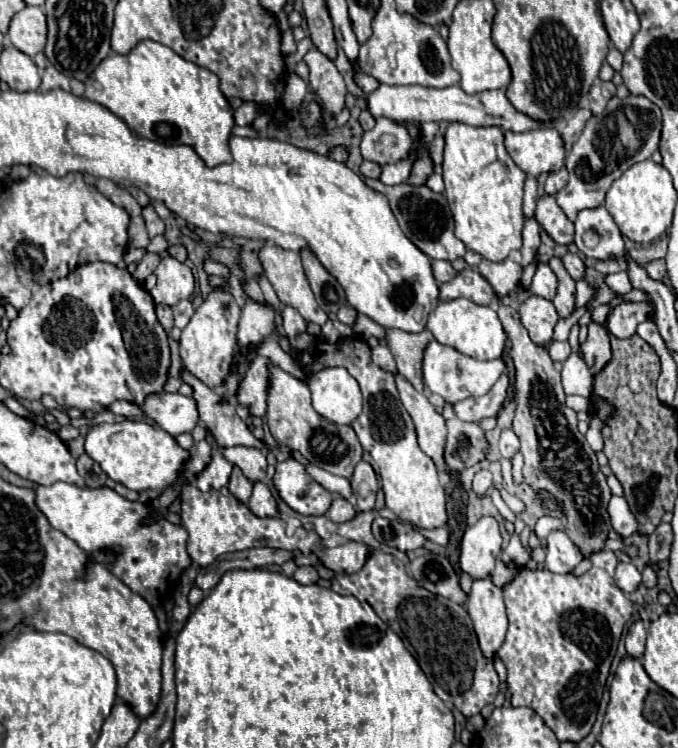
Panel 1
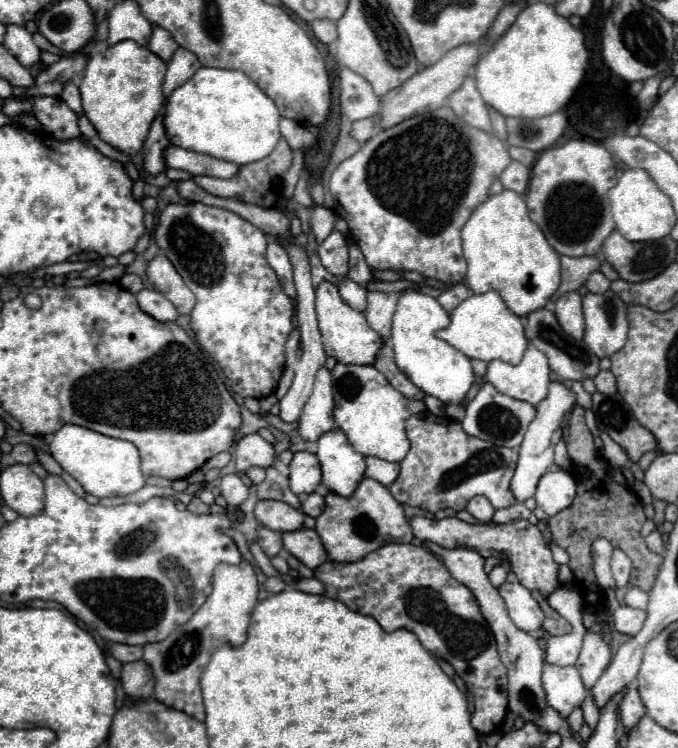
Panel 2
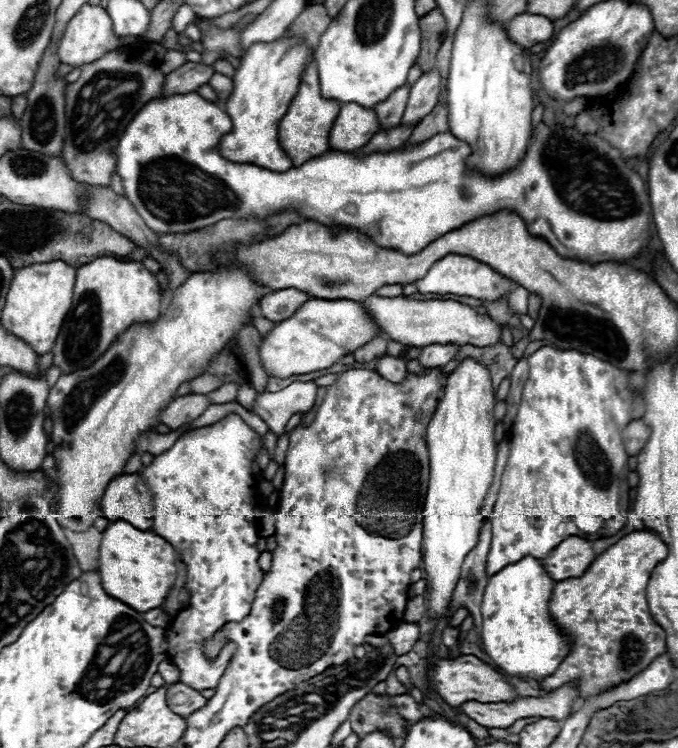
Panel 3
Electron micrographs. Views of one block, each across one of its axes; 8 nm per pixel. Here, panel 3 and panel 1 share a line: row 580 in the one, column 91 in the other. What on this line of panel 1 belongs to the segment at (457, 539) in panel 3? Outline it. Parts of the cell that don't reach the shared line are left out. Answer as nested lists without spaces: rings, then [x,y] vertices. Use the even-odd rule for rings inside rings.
[[[124,420],[116,424],[98,424],[90,428],[90,432],[86,434],[86,454],[92,460],[96,460],[114,482],[122,482],[126,488],[134,492],[166,490],[180,478],[182,468],[190,458],[190,452],[180,448],[174,436],[146,422],[134,422],[134,420]]]

